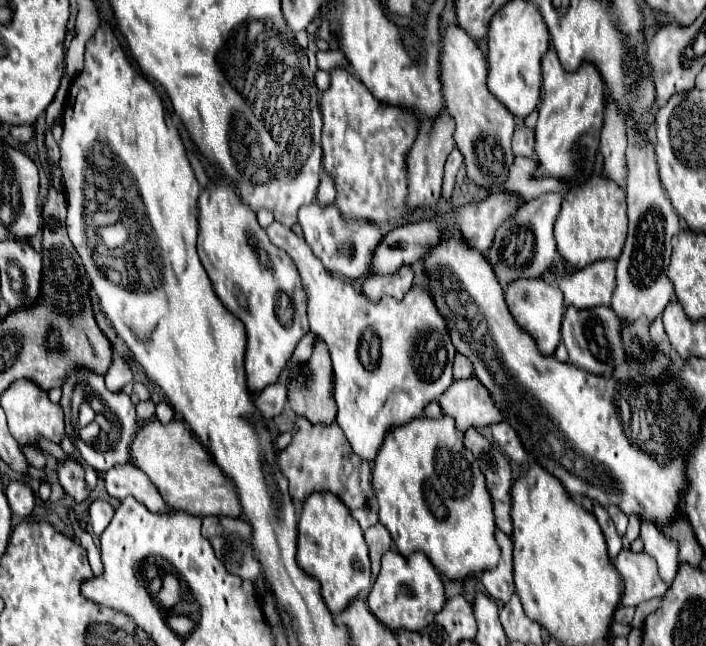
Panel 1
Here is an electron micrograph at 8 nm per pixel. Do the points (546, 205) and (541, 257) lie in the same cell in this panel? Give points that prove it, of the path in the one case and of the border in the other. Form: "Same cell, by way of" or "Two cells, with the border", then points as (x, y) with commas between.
Same cell, by way of (543, 231)

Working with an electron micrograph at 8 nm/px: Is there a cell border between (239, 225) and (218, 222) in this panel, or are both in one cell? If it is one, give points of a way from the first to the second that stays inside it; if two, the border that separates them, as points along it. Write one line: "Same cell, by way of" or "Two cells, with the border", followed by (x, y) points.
Same cell, by way of (217, 218)

